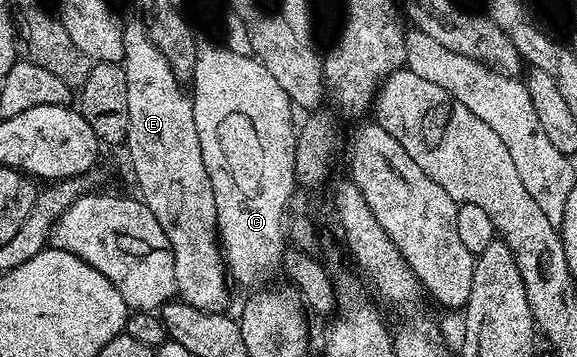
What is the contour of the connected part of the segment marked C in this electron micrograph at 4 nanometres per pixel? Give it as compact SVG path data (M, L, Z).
M216 44L216 46L201 45L196 51L196 67L192 73L192 80L190 86L190 97L192 100L192 107L194 108L194 128L198 128L198 140L202 144L202 160L206 164L206 172L210 176L210 184L214 188L214 204L218 208L218 220L216 221L216 228L220 231L220 245L224 251L224 261L226 263L227 273L230 275L231 281L236 282L240 286L256 286L252 288L260 288L268 282L272 277L281 273L283 252L286 247L286 215L289 213L290 207L288 205L292 202L292 193L295 192L296 186L298 187L298 179L296 177L296 136L298 133L297 123L292 123L292 113L294 107L291 100L286 96L286 92L282 92L282 87L278 85L278 80L274 80L274 76L270 76L270 72L266 72L266 68L260 62L259 58L255 56L238 56L238 52L232 52L230 48L226 48L223 44Z

